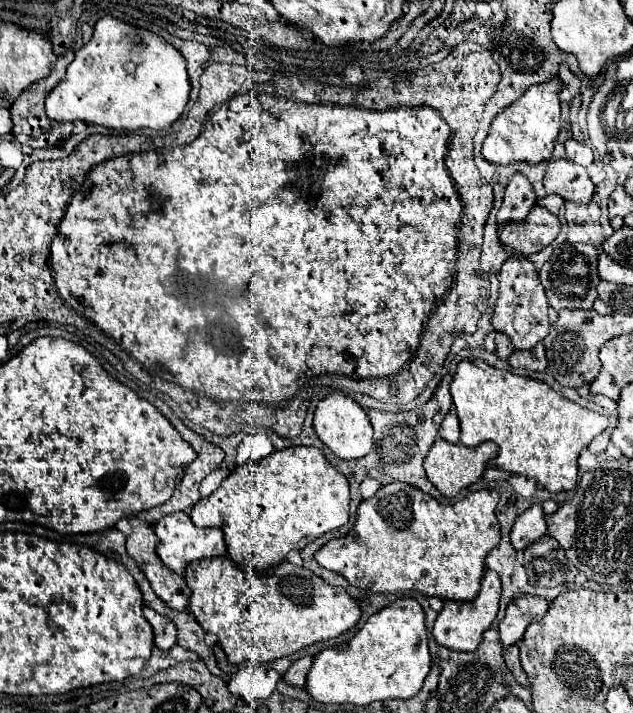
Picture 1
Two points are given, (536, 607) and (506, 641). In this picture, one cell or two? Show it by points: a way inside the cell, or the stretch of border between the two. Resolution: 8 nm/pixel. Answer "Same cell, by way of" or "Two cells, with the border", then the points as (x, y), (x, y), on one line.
Same cell, by way of (520, 624)

